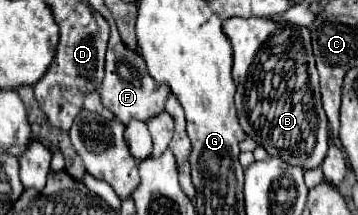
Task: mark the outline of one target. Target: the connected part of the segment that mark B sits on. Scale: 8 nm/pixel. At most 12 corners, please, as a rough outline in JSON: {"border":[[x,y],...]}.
{"border":[[228,18],[244,132],[292,166],[330,146],[306,26]]}

